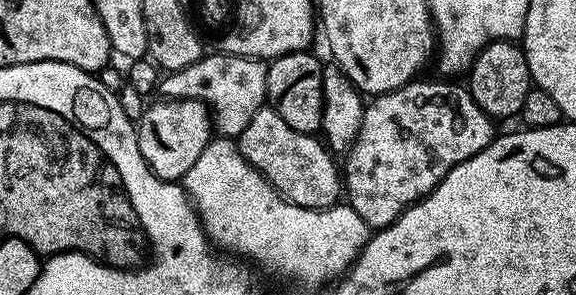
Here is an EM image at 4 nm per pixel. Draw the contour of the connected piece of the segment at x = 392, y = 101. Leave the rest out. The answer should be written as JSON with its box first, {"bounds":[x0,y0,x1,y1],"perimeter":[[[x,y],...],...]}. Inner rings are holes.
{"bounds":[341,79,497,231],"perimeter":[[[412,79],[394,93],[381,93],[366,102],[359,133],[351,142],[351,148],[346,150],[347,162],[341,165],[341,185],[345,190],[346,204],[375,231],[392,225],[409,206],[422,201],[438,187],[441,179],[445,179],[449,170],[480,153],[491,144],[497,133],[491,126],[494,125],[492,118],[471,97],[470,88],[450,85],[447,79],[419,80]]]}

